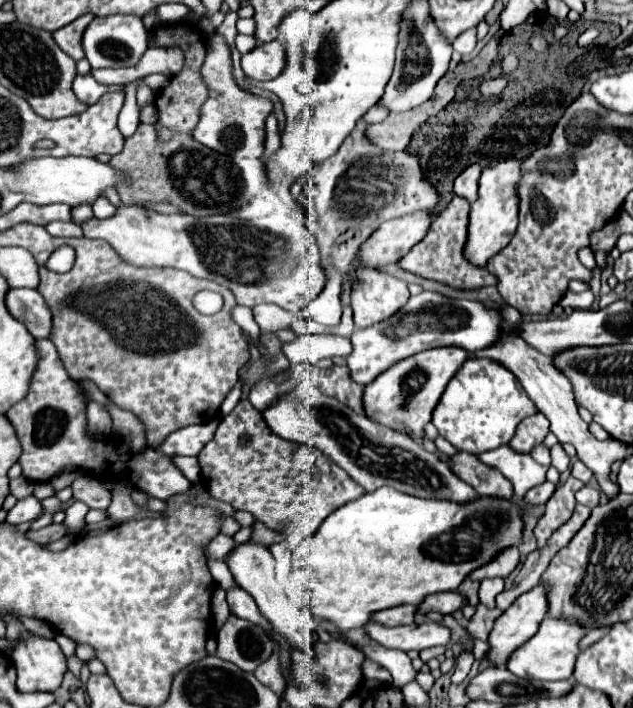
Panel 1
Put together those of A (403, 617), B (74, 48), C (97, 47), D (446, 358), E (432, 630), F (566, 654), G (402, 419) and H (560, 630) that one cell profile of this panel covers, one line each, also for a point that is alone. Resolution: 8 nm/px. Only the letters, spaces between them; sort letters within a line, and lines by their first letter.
A
B
C
D G
E
F H

